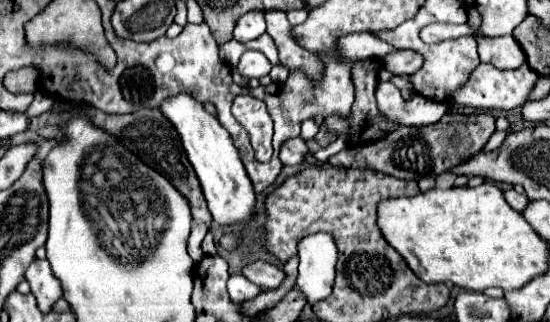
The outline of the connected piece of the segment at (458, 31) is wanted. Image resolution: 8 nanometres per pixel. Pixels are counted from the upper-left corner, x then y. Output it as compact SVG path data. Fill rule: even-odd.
M434 23L428 25L420 31L420 39L427 44L440 43L446 39L458 39L464 35L472 35L468 25L448 25L448 23Z

